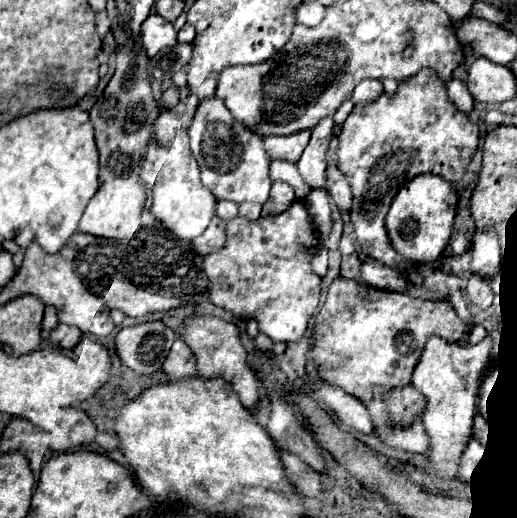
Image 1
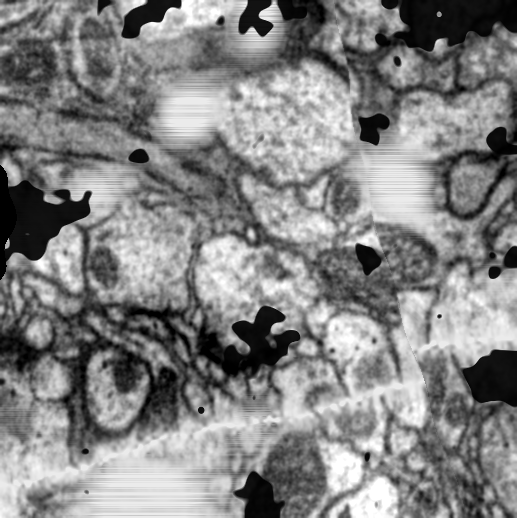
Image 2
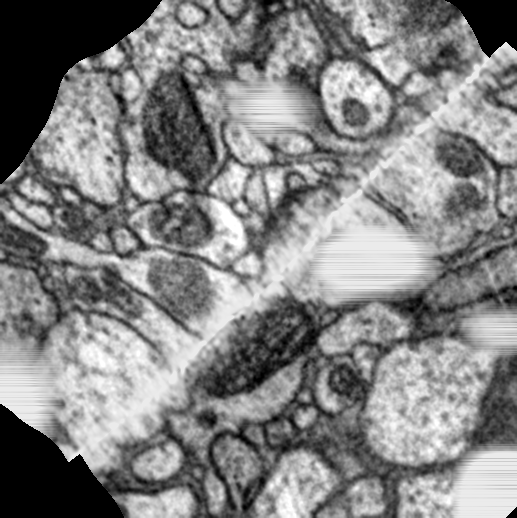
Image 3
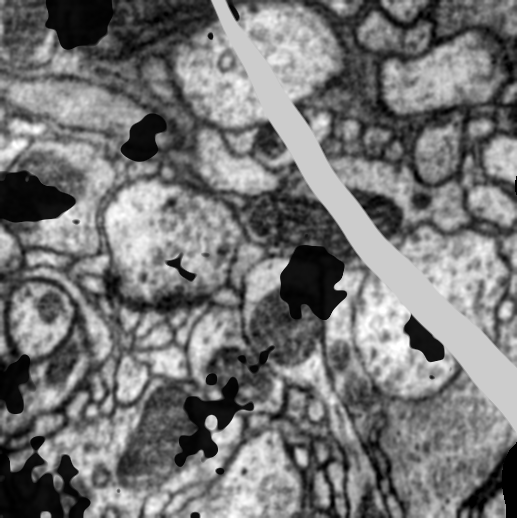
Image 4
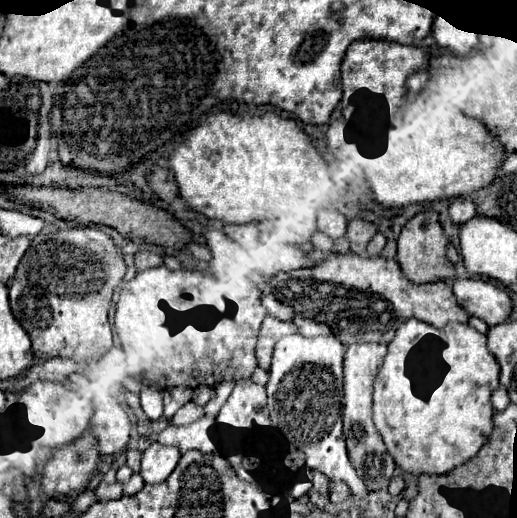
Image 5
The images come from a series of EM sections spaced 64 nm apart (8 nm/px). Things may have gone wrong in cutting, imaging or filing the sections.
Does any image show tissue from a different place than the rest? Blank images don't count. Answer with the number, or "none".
none

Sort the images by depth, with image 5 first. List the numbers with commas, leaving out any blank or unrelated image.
5, 4, 3, 2, 1

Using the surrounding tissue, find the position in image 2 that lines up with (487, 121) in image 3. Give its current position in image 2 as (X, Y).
(62, 276)

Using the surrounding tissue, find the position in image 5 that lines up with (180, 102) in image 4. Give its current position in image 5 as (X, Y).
(172, 197)

